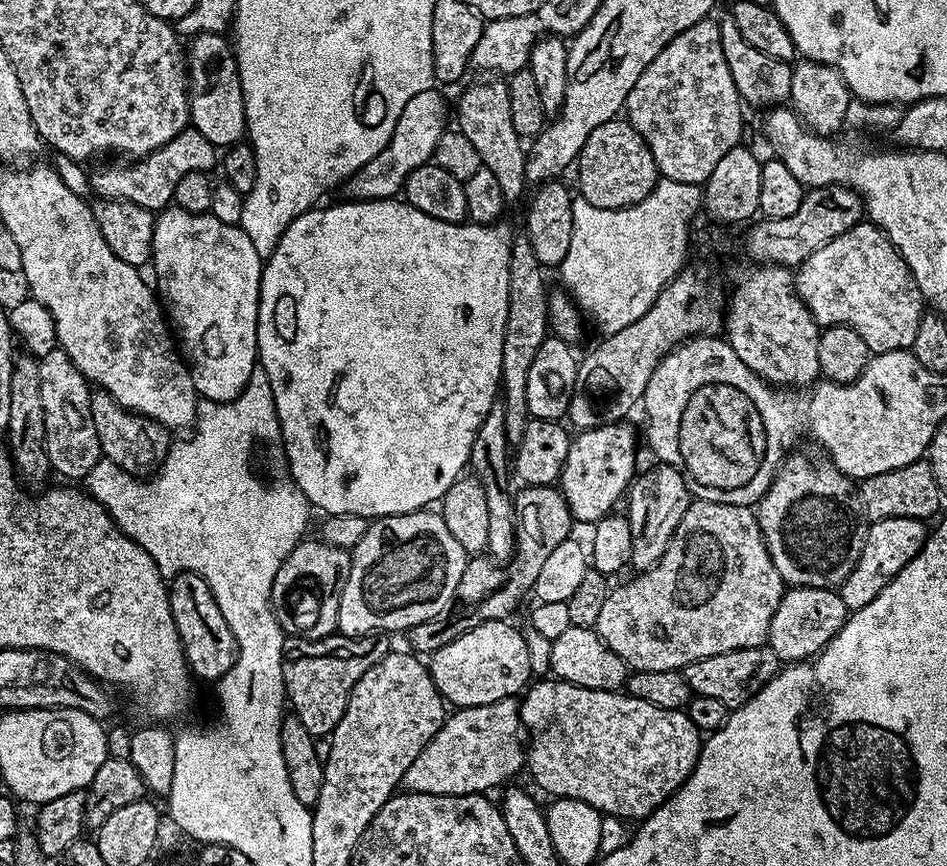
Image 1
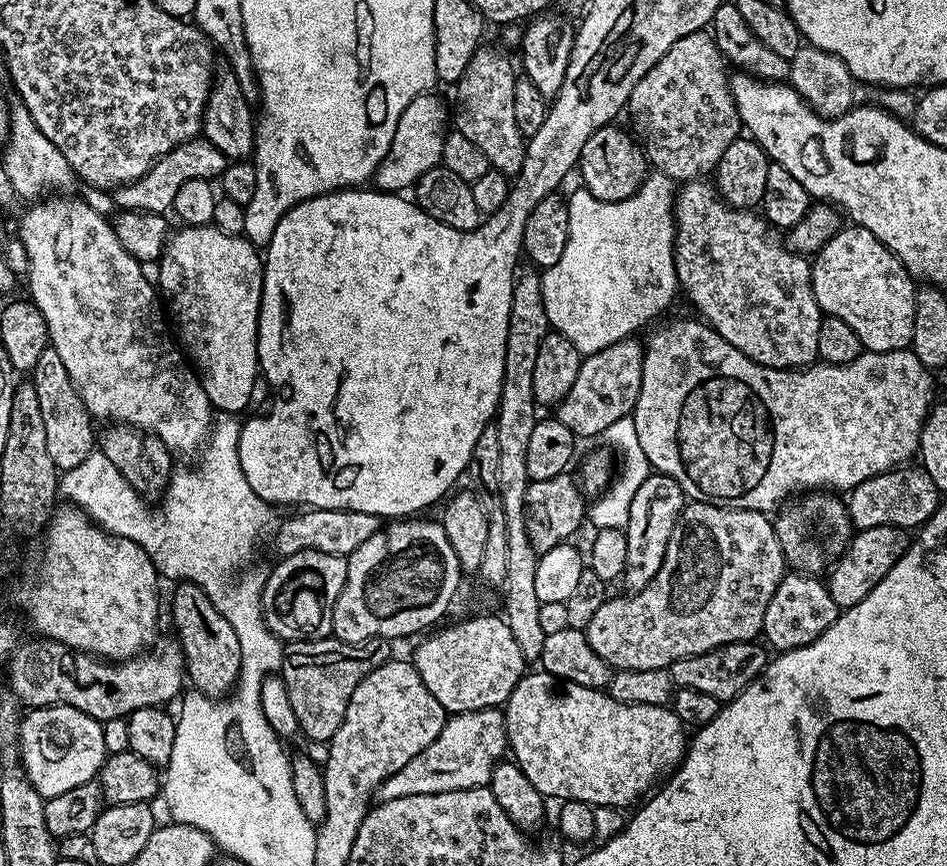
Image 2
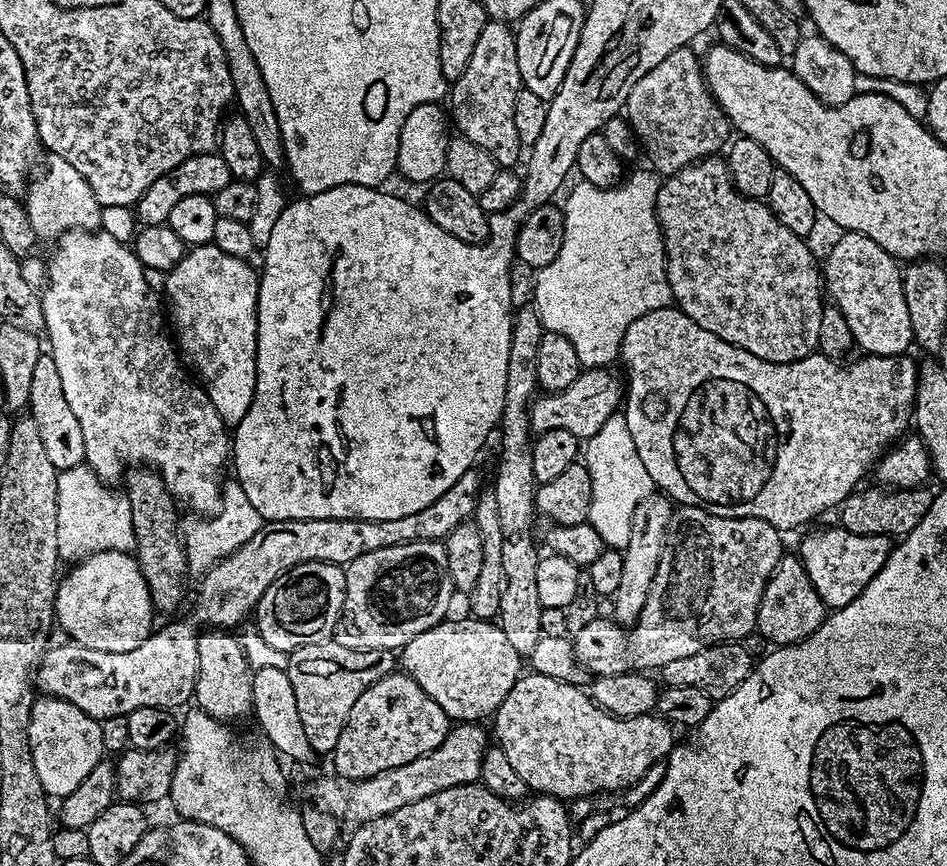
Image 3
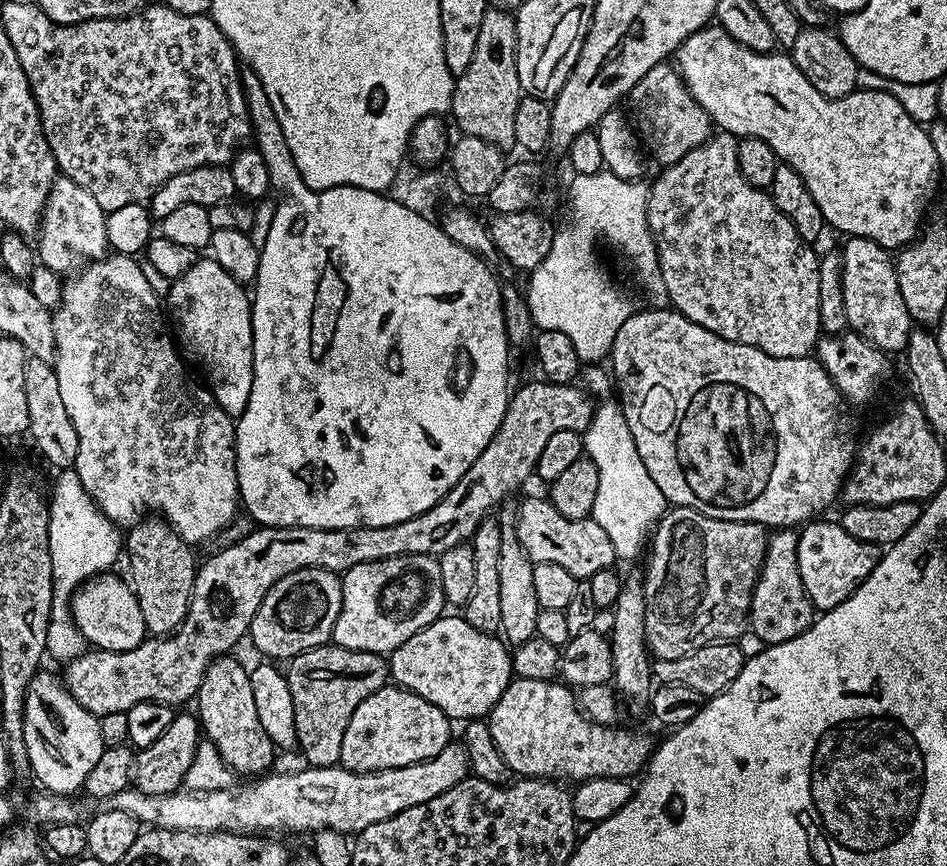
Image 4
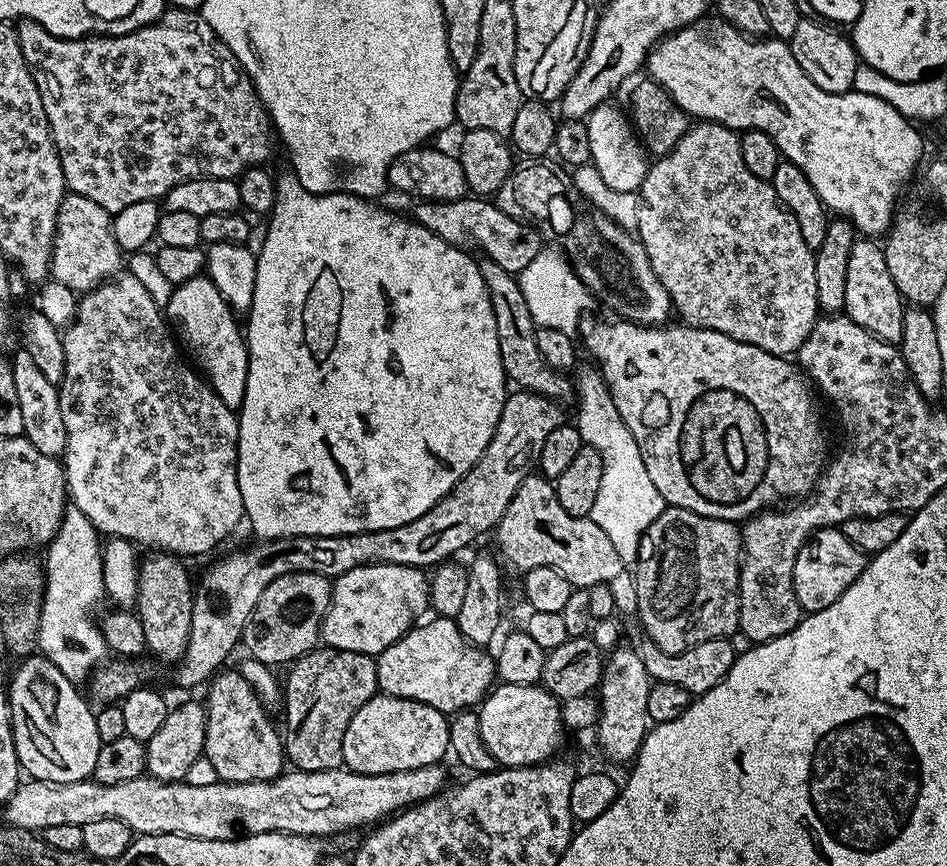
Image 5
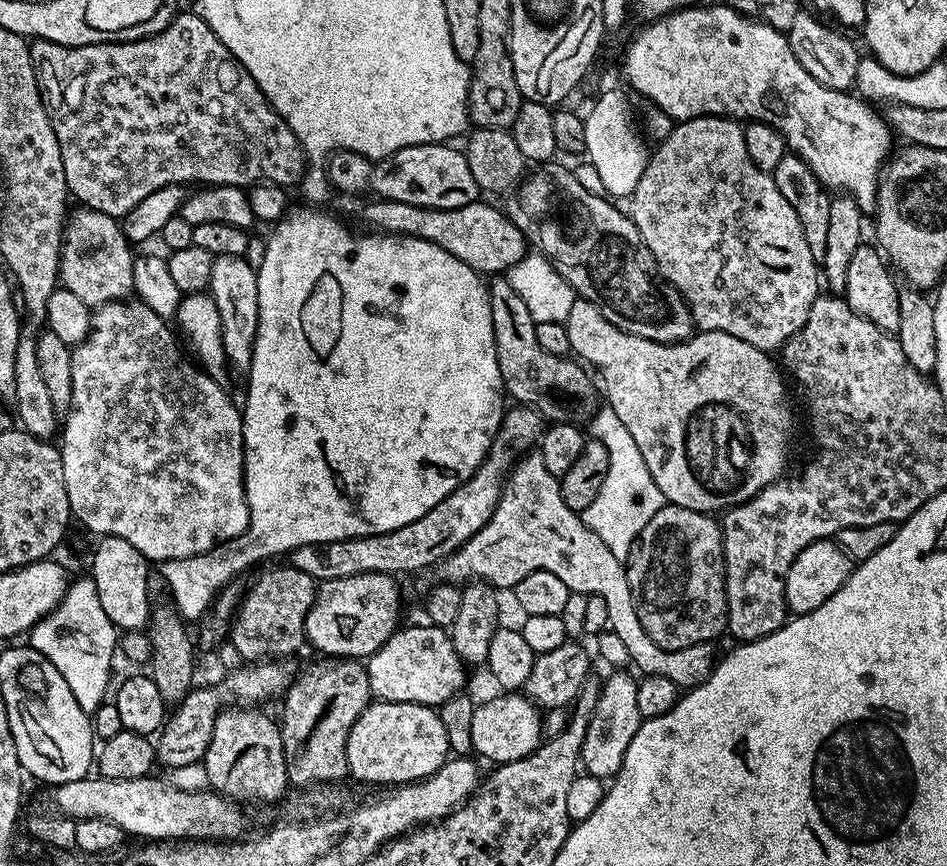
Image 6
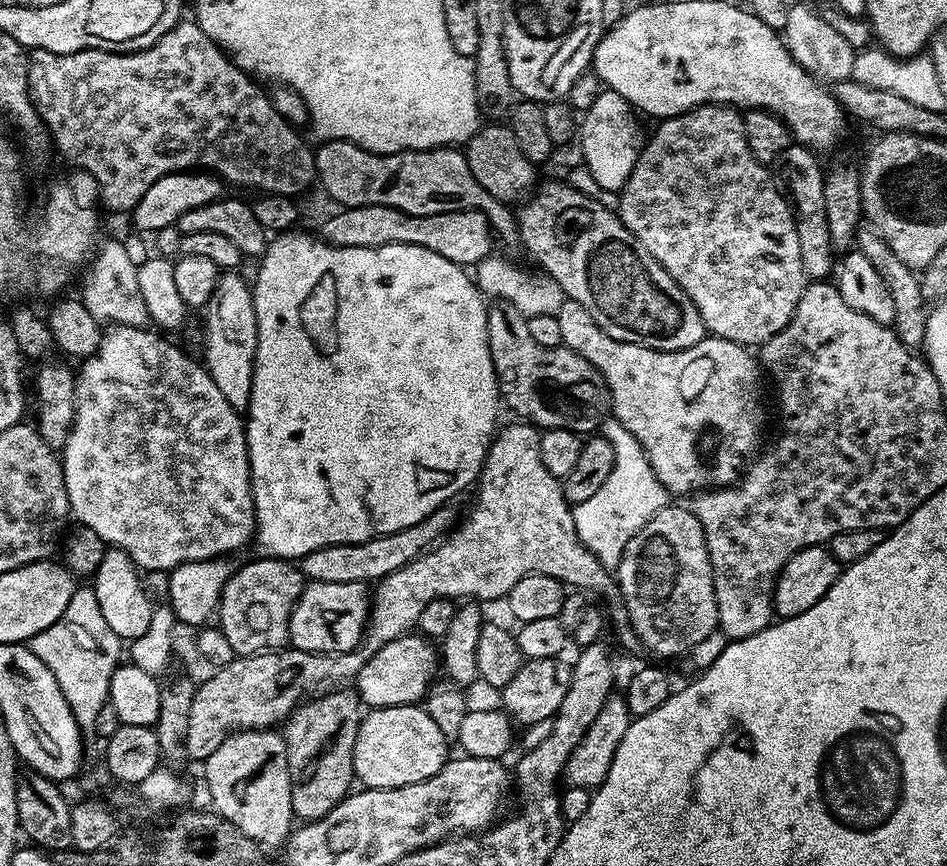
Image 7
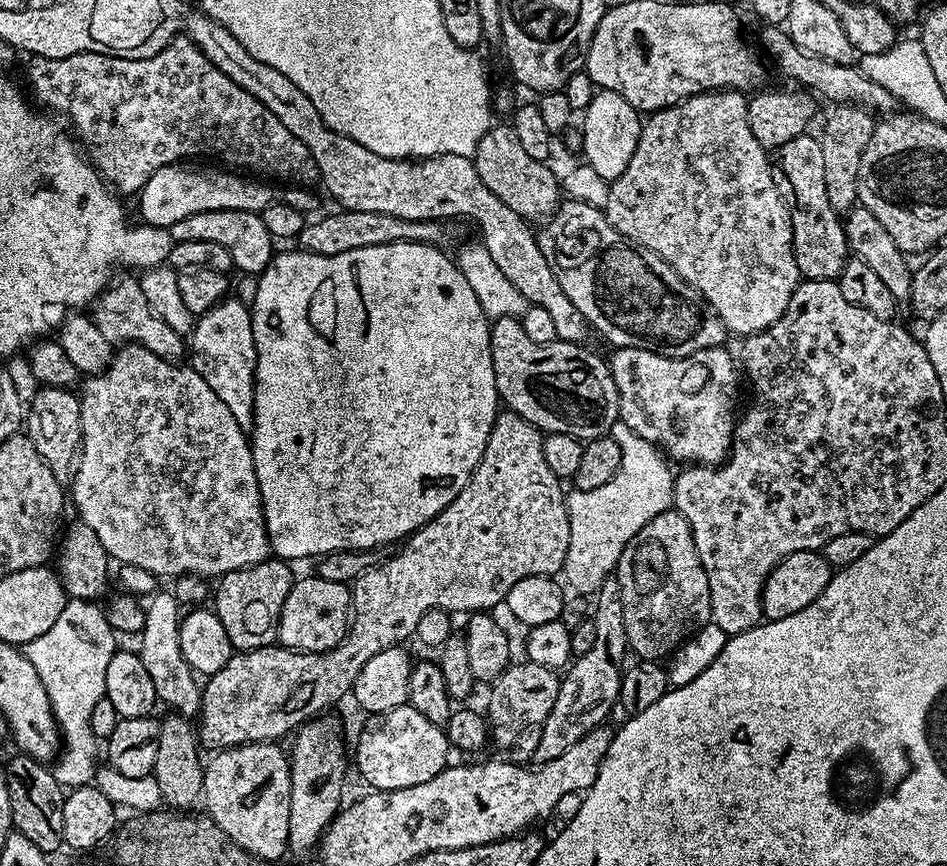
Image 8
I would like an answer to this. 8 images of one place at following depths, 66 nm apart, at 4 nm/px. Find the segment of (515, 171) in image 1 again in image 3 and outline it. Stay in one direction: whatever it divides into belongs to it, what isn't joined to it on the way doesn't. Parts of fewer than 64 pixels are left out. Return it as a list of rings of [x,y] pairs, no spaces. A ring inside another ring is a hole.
[[[489,19],[462,78],[451,85],[450,120],[459,135],[474,142],[474,146],[482,146],[504,170],[515,169],[522,160],[522,145],[514,126],[514,98],[518,98],[521,87],[516,33],[507,23]]]

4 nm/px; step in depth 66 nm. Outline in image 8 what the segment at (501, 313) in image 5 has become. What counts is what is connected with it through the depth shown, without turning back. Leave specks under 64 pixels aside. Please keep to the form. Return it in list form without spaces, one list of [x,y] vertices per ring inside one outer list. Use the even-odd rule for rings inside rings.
[[[501,316],[491,321],[492,361],[494,362],[494,382],[497,397],[509,412],[517,412],[526,422],[530,422],[547,434],[570,434],[582,441],[607,436],[616,421],[620,420],[620,395],[608,368],[607,359],[591,352],[584,344],[571,344],[565,340],[534,342],[522,330],[519,319],[514,316]]]

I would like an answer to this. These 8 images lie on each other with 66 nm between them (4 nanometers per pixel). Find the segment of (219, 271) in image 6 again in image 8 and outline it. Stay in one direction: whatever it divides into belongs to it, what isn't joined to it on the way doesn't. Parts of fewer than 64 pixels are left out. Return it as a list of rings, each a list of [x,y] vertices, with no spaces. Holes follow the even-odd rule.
[[[225,298],[220,303],[215,304],[205,316],[199,317],[195,321],[195,327],[190,333],[190,356],[192,360],[190,367],[198,374],[202,374],[202,379],[206,381],[206,386],[222,398],[222,402],[234,414],[234,422],[242,429],[251,429],[254,418],[254,394],[256,393],[256,343],[254,342],[254,326],[252,325],[252,309],[247,303],[240,300]]]

